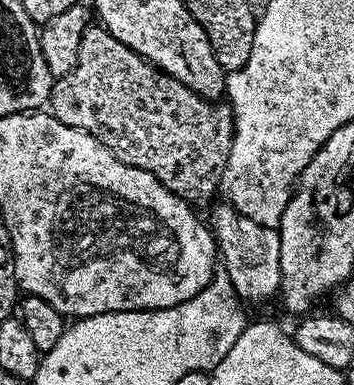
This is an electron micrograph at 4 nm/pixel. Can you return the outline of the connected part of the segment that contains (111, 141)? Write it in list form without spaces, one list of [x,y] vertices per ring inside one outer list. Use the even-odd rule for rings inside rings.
[[[101,25],[86,27],[80,40],[78,62],[50,88],[49,113],[77,130],[91,134],[100,144],[118,155],[135,171],[147,170],[163,182],[172,194],[179,194],[191,204],[202,202],[219,189],[224,168],[234,143],[234,119],[229,109],[213,110],[207,99],[192,92],[180,80],[168,76],[157,66],[141,58],[132,48],[120,44]]]

